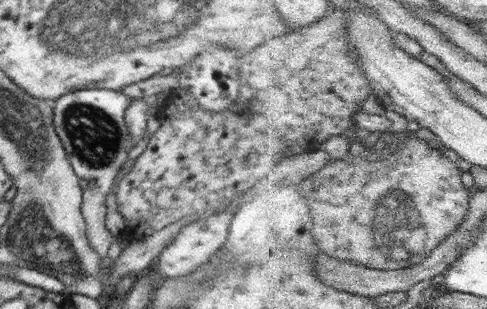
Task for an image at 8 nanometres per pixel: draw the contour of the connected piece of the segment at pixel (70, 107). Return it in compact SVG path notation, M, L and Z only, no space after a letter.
M78 90L69 94L66 94L65 96L60 96L60 98L56 99L52 103L53 107L53 125L56 131L56 134L59 136L59 139L61 140L61 143L63 144L63 147L65 148L65 151L67 152L69 161L71 162L71 165L73 166L74 172L78 175L78 178L80 179L80 186L83 188L83 197L81 202L81 213L83 214L83 219L85 220L85 231L86 231L86 239L88 239L88 243L96 252L97 255L100 258L104 258L104 256L107 256L108 254L108 248L110 244L115 240L113 235L108 231L108 228L106 228L106 196L110 194L110 190L112 190L112 183L114 182L116 178L116 174L118 173L119 169L122 168L122 166L127 166L127 164L131 161L131 158L128 158L129 151L135 146L141 146L136 144L136 140L133 140L131 136L129 135L128 127L125 123L125 112L127 108L132 105L132 98L130 96L127 96L126 94L123 94L120 91L112 91L112 90Z

